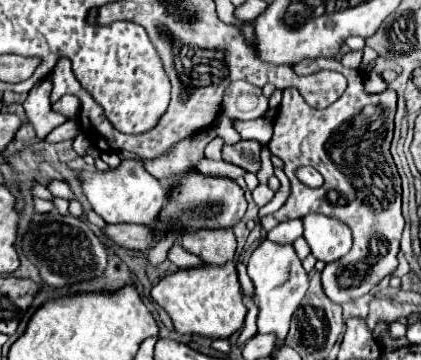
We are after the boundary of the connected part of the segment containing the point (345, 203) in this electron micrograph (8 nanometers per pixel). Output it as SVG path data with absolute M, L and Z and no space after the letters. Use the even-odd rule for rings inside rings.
M336 58L302 60L300 64L292 66L292 70L300 76L318 72L320 68L332 68L344 74L348 78L348 88L342 98L326 110L308 106L296 88L284 90L280 116L274 120L274 136L268 142L268 148L272 154L282 158L292 192L280 210L260 218L260 222L266 232L284 220L302 218L310 212L322 212L346 222L354 232L354 246L346 256L326 264L322 270L322 286L326 296L336 304L344 304L368 294L398 266L400 238L404 230L404 218L400 210L402 188L396 164L390 154L396 92L384 90L380 94L368 94L364 90L364 74L360 70L344 68ZM300 166L314 166L318 172L322 172L324 186L314 190L300 184L294 174Z

